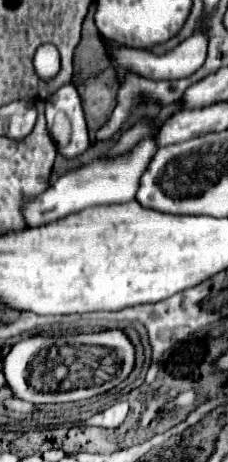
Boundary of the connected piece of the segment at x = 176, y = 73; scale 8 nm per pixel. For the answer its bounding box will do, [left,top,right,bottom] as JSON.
[114,35,206,79]

